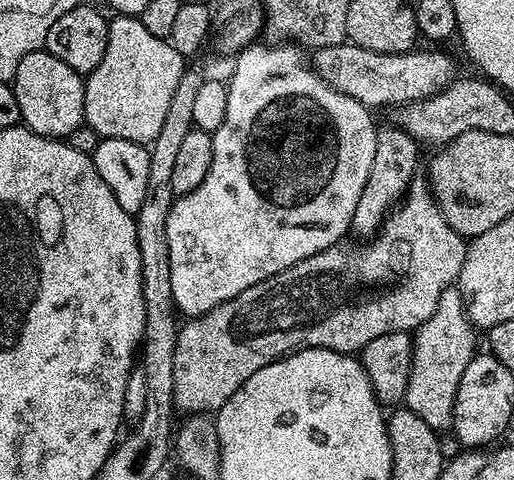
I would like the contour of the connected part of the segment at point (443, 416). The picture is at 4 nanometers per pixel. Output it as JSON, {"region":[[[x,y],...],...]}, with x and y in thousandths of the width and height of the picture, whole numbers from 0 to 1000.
{"region":[[[891,596],[870,598],[866,610],[858,610],[858,627],[850,627],[850,644],[842,660],[829,665],[805,692],[800,719],[800,783],[792,804],[788,833],[790,854],[811,860],[827,885],[835,885],[848,902],[875,892],[885,879],[885,838],[889,835],[889,810],[897,802],[897,785],[905,779],[905,760],[928,738],[924,723],[926,683],[909,663],[909,646],[901,633],[901,621]]]}

